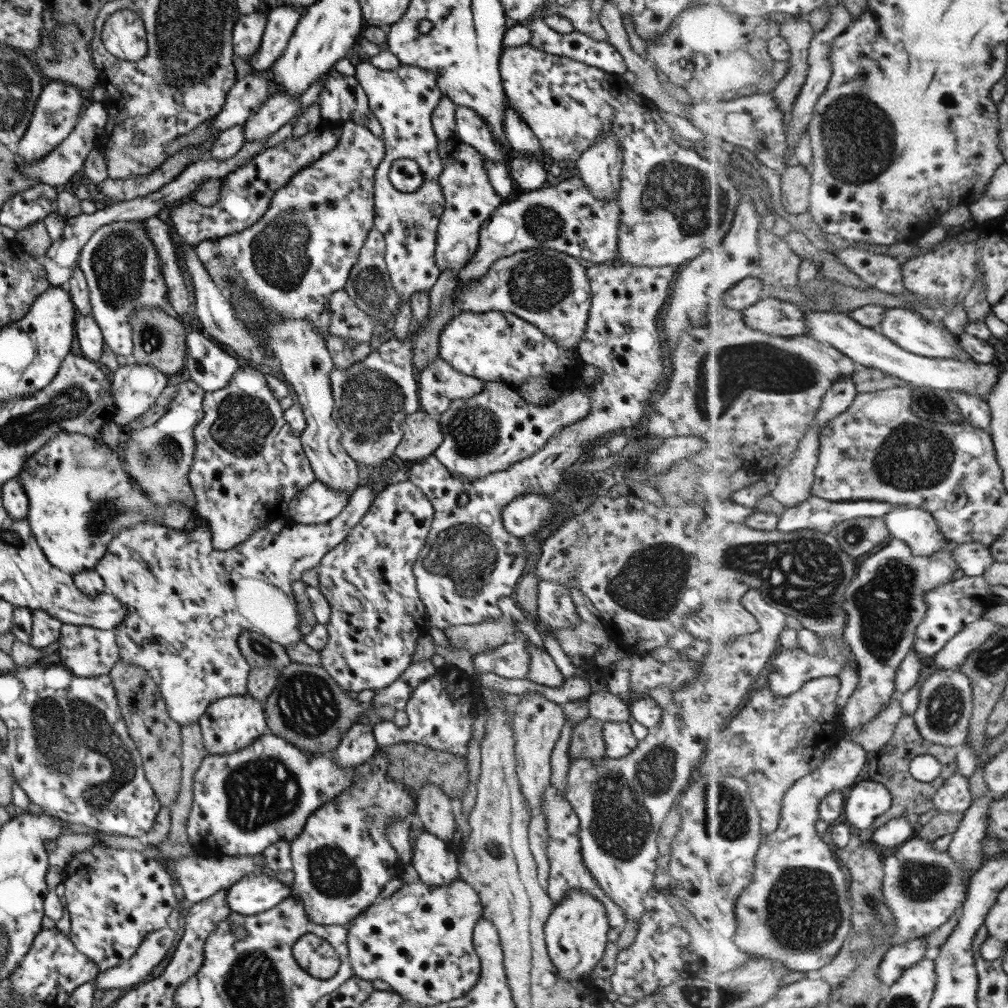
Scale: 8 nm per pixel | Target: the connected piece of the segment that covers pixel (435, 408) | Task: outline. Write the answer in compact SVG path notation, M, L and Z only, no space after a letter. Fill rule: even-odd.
M439 356L415 373L419 410L440 415L453 399L466 399L480 393L484 381L455 371Z

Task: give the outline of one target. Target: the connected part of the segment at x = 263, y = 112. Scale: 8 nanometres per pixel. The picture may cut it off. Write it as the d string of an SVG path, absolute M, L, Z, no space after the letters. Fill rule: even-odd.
M271 92L258 109L242 124L244 142L263 140L283 126L294 116L300 105L300 96L290 96L286 92Z

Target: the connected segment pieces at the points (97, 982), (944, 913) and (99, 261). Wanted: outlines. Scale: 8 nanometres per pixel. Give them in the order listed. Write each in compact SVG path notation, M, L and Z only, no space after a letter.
M167 926L150 932L127 961L96 974L91 980L94 990L137 985L153 970L153 966L163 960L167 950L173 946L173 940L175 931Z
M914 836L884 859L884 897L897 919L897 931L892 936L893 945L938 931L964 906L971 878L951 858L949 851L939 852L933 844Z
M147 217L120 220L100 226L82 246L77 261L89 290L90 316L97 324L103 342L115 355L129 360L132 358L133 336L128 322L136 309L158 309L165 315L175 316L160 274L160 260L142 228L145 219Z

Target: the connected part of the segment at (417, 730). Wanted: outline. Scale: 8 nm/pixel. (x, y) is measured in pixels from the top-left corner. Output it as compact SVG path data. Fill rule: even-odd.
M444 666L435 670L411 691L403 708L408 721L402 729L397 728L391 721L371 723L376 746L382 750L385 746L398 742L414 742L433 750L445 750L449 754L466 756L467 742L471 740L473 712L478 701L481 701L479 689L473 686L472 677L454 666Z

